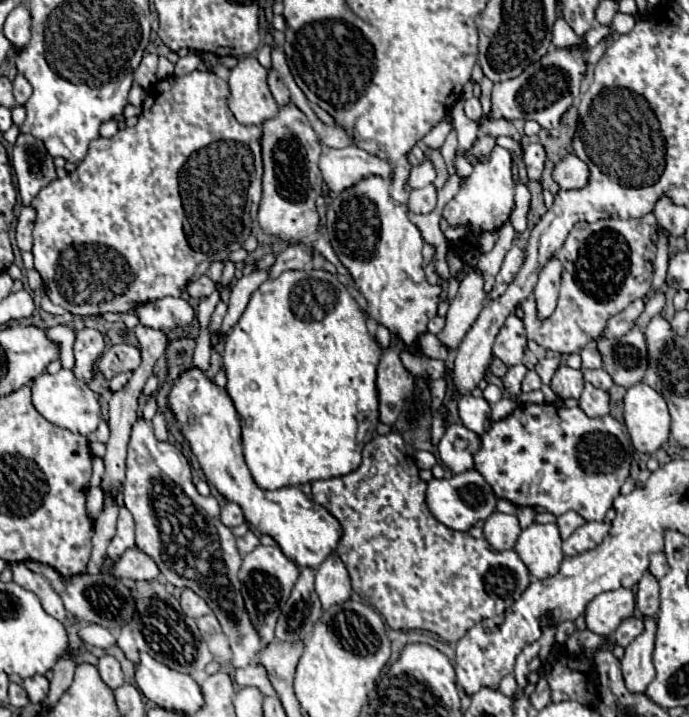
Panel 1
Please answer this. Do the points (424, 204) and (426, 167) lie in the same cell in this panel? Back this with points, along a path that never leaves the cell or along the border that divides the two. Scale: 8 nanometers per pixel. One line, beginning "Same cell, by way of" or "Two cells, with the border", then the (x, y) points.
Two cells, with the border (408, 189), (423, 188), (424, 186), (429, 186), (430, 184), (433, 184)

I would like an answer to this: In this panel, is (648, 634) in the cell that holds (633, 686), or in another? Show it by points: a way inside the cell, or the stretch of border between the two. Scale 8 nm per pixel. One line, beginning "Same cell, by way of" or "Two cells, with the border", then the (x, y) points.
Same cell, by way of (635, 655)

